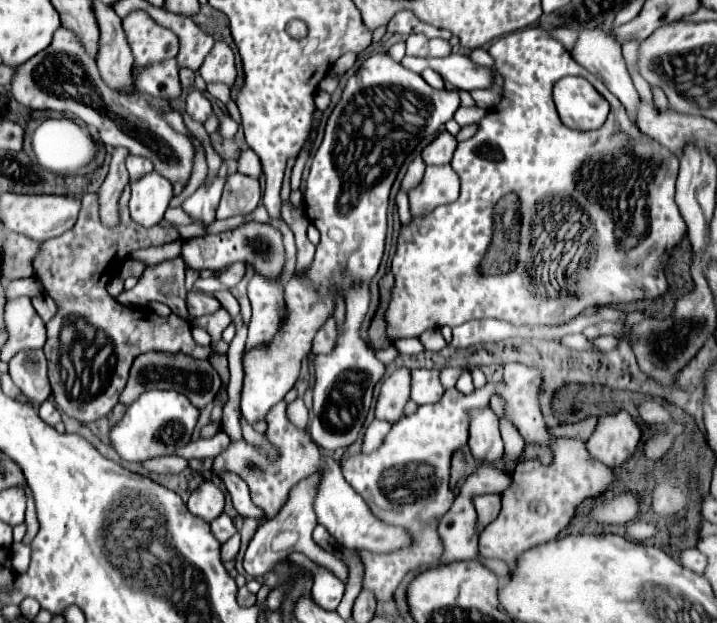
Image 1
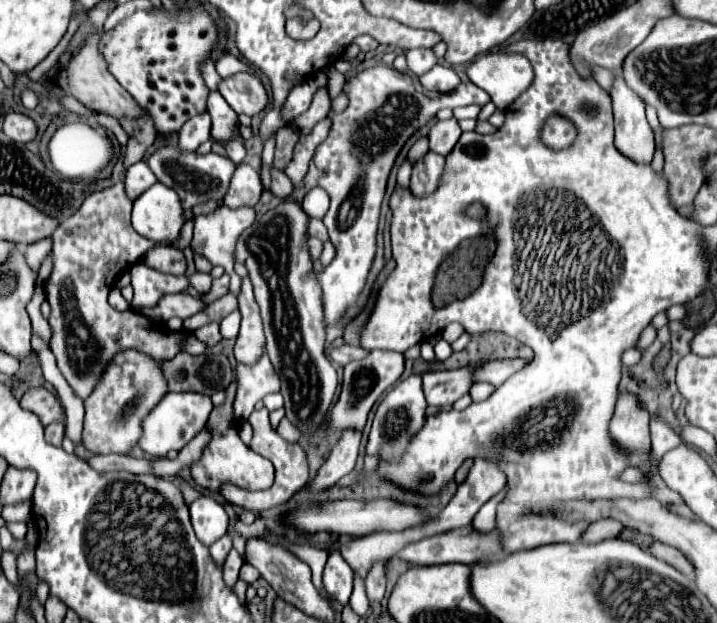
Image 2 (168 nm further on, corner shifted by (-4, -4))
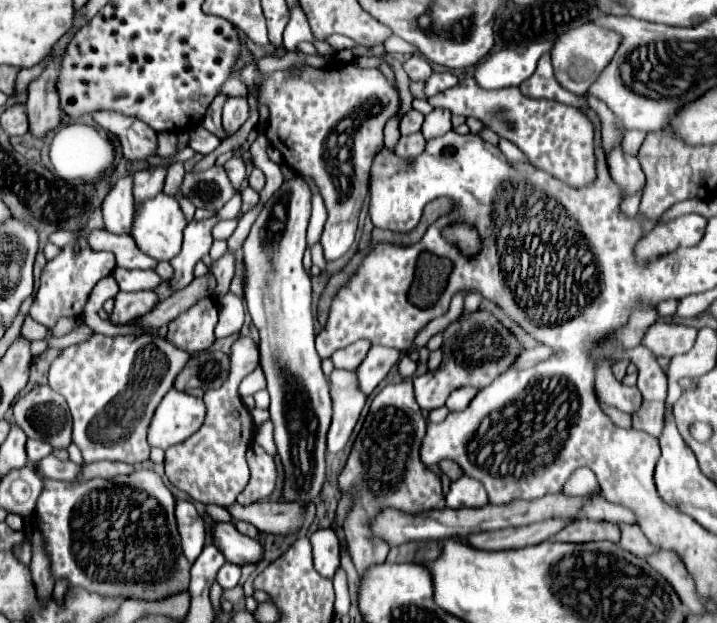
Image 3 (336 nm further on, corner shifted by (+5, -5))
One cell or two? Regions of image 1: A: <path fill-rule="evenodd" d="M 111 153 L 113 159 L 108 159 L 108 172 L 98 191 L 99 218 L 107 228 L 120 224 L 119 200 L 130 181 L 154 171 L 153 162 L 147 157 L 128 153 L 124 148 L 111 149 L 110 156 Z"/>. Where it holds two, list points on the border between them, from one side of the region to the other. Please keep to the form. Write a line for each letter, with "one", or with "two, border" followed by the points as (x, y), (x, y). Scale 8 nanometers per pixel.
A: two, border (128, 153), (125, 158), (125, 167), (130, 180)

